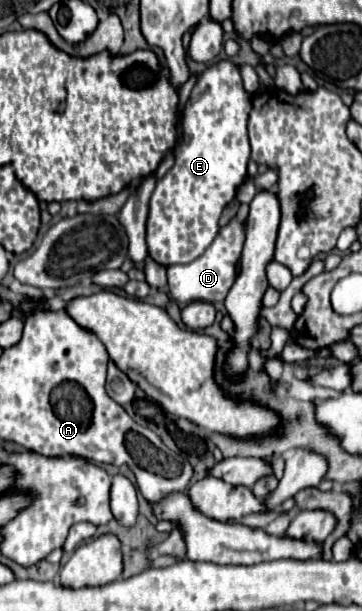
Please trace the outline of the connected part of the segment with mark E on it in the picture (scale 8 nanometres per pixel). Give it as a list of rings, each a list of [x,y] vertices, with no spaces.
[[[221,60],[207,70],[197,74],[197,82],[191,90],[191,96],[185,104],[181,134],[175,144],[175,164],[173,168],[157,180],[155,192],[149,204],[149,220],[147,220],[147,248],[155,262],[163,266],[171,264],[187,264],[193,262],[205,248],[213,242],[219,232],[219,216],[223,208],[235,198],[237,188],[247,178],[247,162],[249,162],[249,138],[247,138],[247,118],[249,118],[251,102],[241,84],[239,66],[229,60]]]

